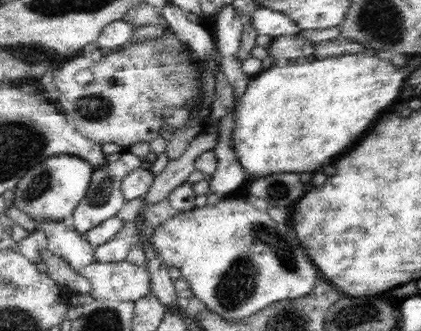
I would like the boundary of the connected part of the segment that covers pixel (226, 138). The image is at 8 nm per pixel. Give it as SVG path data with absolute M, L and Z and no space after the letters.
M233 111L219 120L219 144L215 146L214 153L218 158L218 167L212 173L209 183L210 193L226 198L238 194L241 185L246 179L240 162L233 151Z

